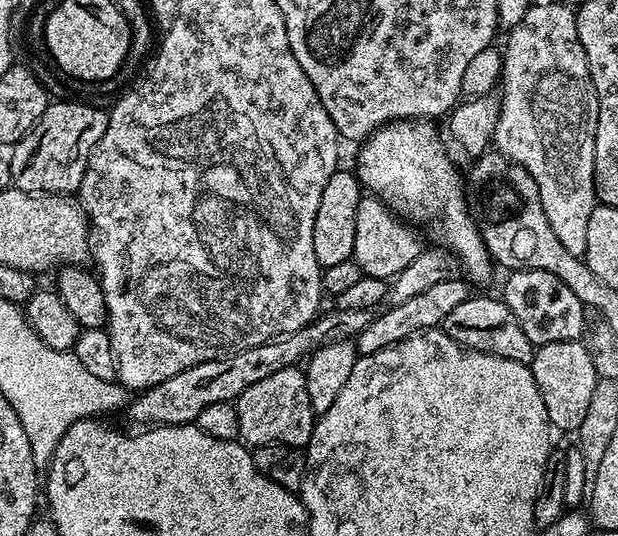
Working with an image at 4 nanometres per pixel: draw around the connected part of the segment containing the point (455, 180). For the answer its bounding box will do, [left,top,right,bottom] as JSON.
[355,121,495,283]

